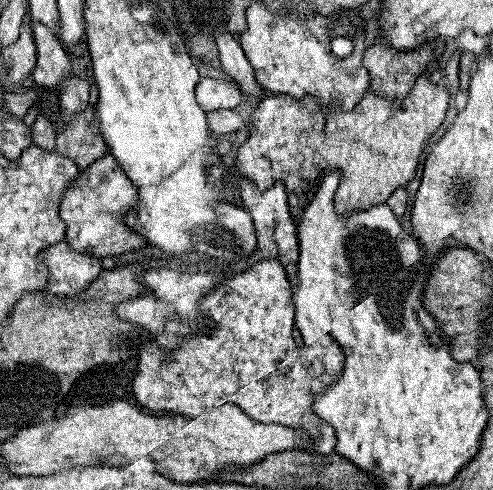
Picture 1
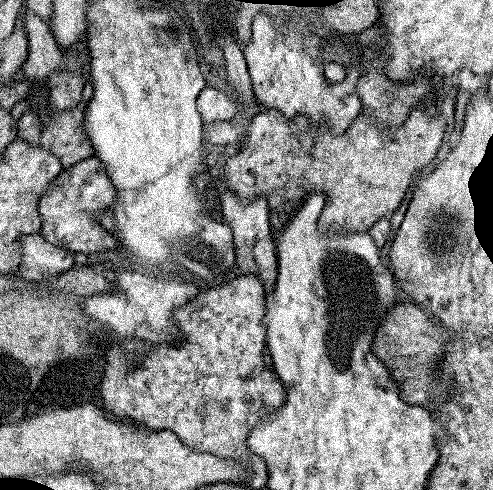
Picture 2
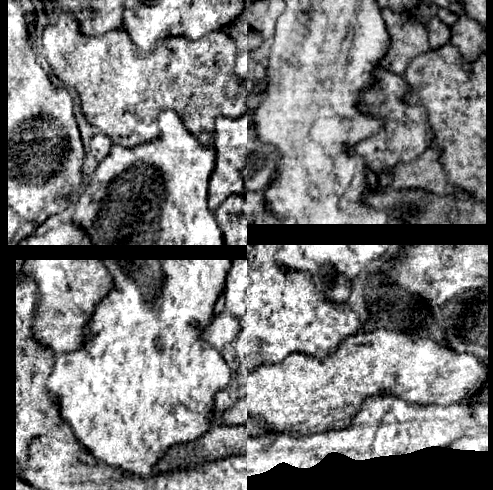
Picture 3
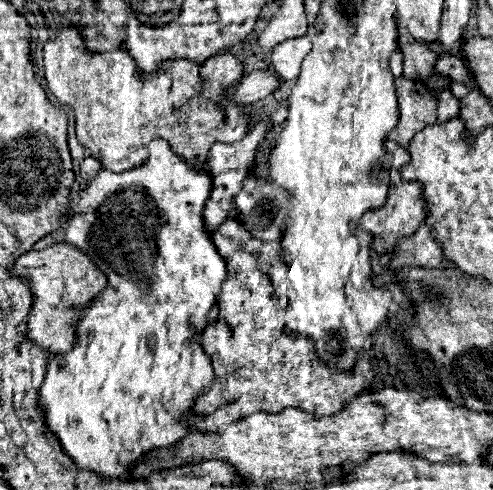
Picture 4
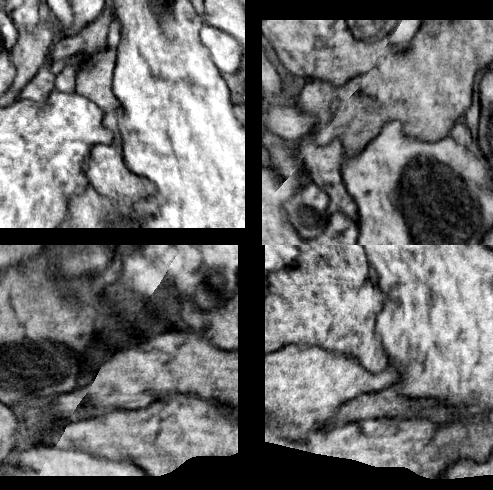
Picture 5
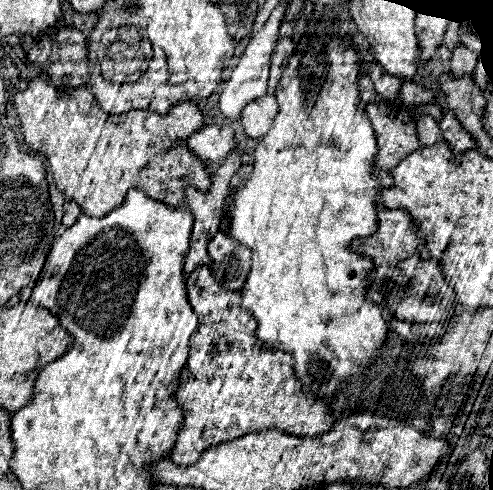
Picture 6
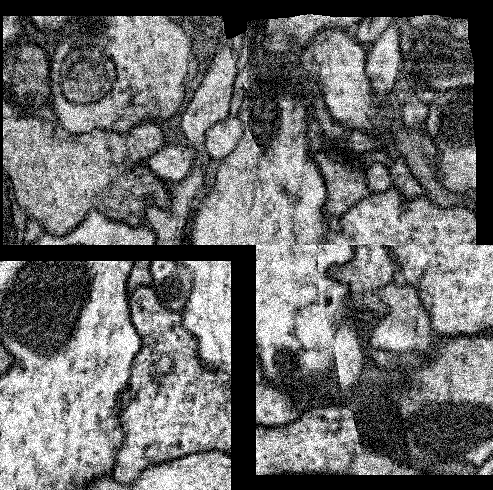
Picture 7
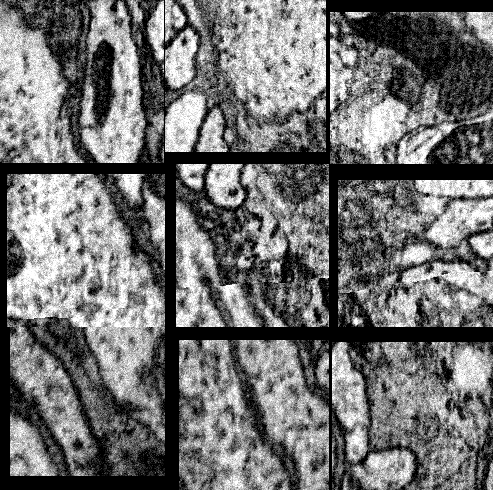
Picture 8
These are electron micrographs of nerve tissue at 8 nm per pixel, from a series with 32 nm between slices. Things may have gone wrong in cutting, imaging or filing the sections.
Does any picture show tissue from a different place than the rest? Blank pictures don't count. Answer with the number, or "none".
8

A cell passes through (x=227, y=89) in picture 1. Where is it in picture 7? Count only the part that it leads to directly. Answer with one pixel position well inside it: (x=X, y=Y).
(x=220, y=140)

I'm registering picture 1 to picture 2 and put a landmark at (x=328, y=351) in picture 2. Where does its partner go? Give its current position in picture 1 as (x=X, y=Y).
(x=380, y=311)

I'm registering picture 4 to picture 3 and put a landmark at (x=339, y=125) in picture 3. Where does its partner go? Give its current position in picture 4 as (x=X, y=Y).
(x=346, y=196)

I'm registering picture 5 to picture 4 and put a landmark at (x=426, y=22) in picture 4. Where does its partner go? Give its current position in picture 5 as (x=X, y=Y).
(x=85, y=1)

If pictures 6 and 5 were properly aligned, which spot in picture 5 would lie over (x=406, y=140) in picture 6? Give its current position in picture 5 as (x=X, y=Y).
(x=86, y=85)

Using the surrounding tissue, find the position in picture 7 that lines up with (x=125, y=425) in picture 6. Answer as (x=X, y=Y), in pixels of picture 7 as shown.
(x=67, y=445)

